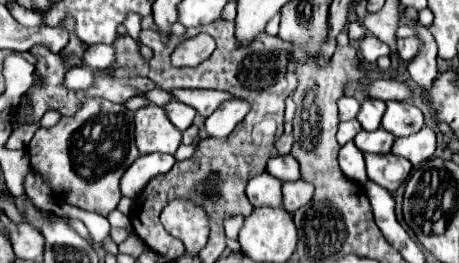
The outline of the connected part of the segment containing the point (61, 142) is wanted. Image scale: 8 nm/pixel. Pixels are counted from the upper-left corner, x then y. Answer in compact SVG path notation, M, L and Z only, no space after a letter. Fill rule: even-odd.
M83 98L79 104L79 110L73 116L63 116L51 128L39 128L31 144L27 146L27 152L31 156L31 166L39 174L43 174L51 190L61 190L61 196L65 198L65 202L77 208L107 216L111 210L117 208L121 200L119 178L139 158L139 150L135 146L133 112L125 108L125 104L113 104L103 98Z

